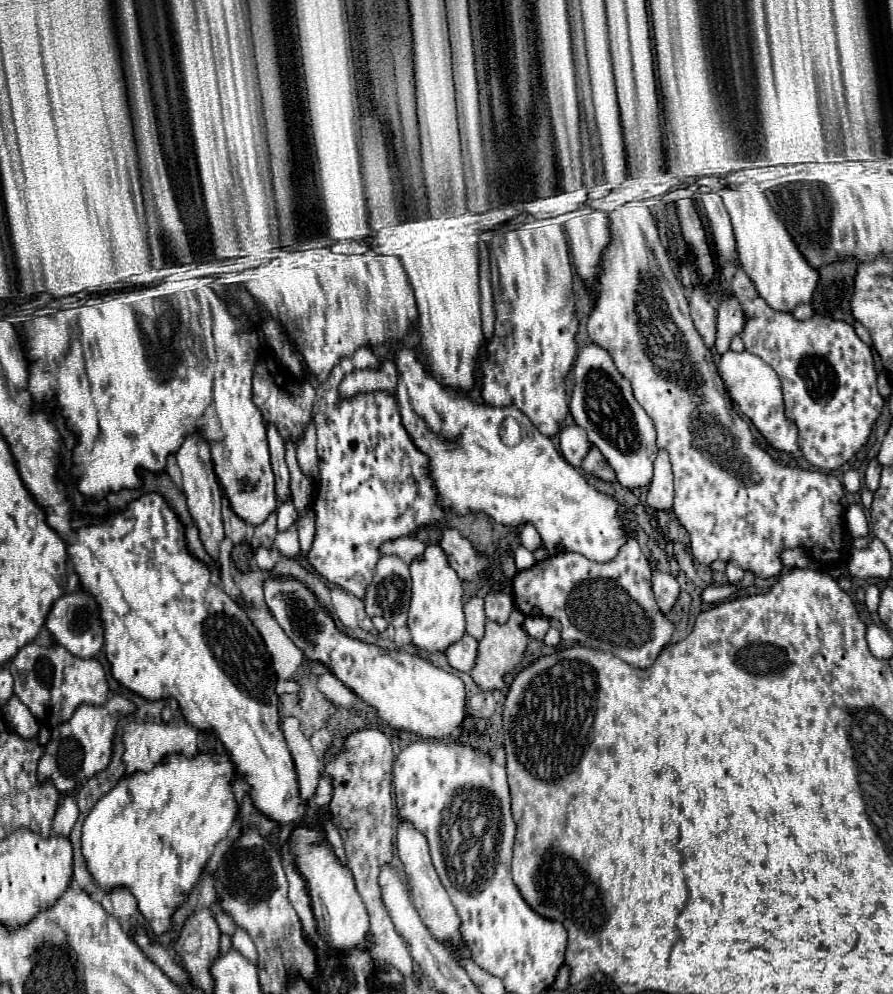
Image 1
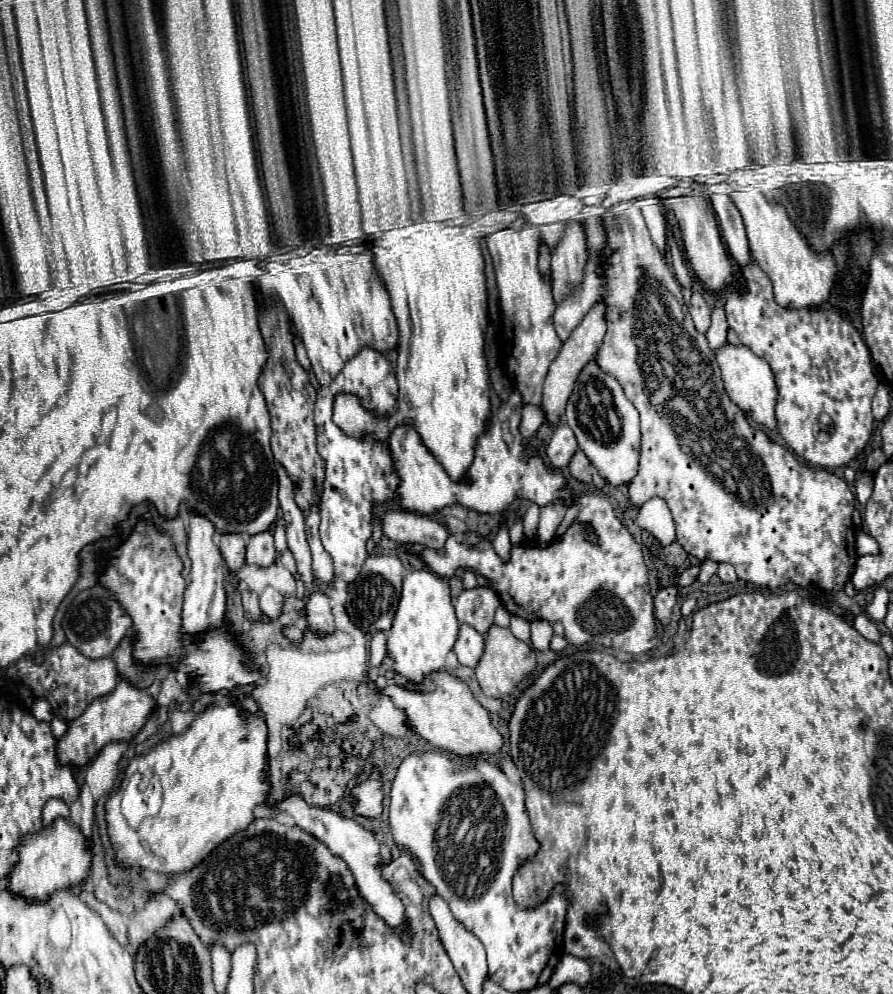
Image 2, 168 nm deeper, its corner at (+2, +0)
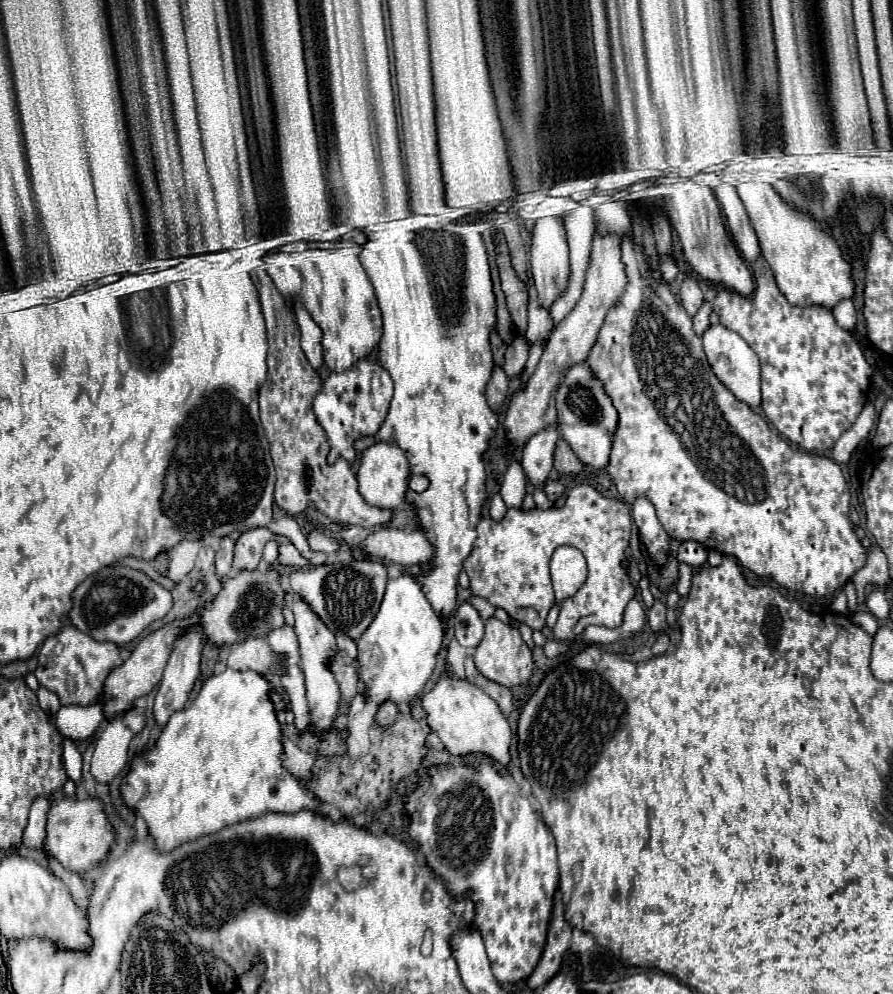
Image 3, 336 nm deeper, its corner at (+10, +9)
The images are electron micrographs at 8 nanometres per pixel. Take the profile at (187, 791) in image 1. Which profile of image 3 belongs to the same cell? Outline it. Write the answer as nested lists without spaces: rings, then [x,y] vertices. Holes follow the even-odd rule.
[[[227,668],[221,674],[213,674],[193,702],[181,712],[173,712],[153,750],[133,758],[121,794],[125,802],[145,818],[159,852],[171,852],[185,840],[219,832],[225,826],[259,818],[267,812],[297,812],[301,808],[319,812],[317,800],[309,798],[295,776],[281,764],[283,732],[277,714],[287,710],[287,706],[283,702],[273,702],[271,694],[273,684],[253,670],[239,672]]]

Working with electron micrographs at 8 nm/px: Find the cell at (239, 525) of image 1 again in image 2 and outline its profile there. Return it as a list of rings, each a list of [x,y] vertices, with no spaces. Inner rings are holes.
[[[223,533],[217,537],[217,545],[221,555],[225,557],[227,569],[237,573],[239,567],[245,563],[245,539],[239,533]]]

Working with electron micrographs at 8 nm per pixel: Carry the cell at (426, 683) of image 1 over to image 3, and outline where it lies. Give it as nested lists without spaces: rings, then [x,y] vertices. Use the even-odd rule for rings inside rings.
[[[441,676],[435,688],[429,694],[421,696],[421,706],[427,712],[427,724],[443,740],[447,752],[457,756],[475,752],[485,754],[503,766],[509,764],[511,726],[497,702],[491,696],[487,696],[481,688],[469,684],[467,680]]]

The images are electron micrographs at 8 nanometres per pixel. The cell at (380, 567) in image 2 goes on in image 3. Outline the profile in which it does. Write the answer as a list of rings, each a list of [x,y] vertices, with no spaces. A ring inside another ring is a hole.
[[[351,560],[345,566],[323,564],[291,572],[289,584],[335,636],[349,636],[357,640],[379,610],[387,584],[387,568],[377,560]]]

